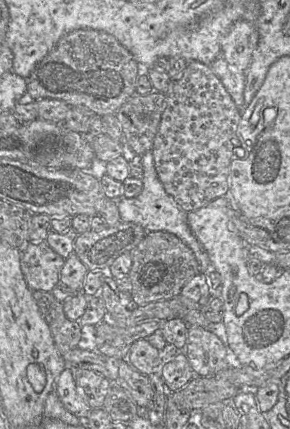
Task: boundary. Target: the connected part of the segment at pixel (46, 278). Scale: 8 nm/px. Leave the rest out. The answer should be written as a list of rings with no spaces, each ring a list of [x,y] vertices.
[[[46,241],[28,243],[21,250],[21,270],[32,291],[51,292],[60,283],[65,259]]]

